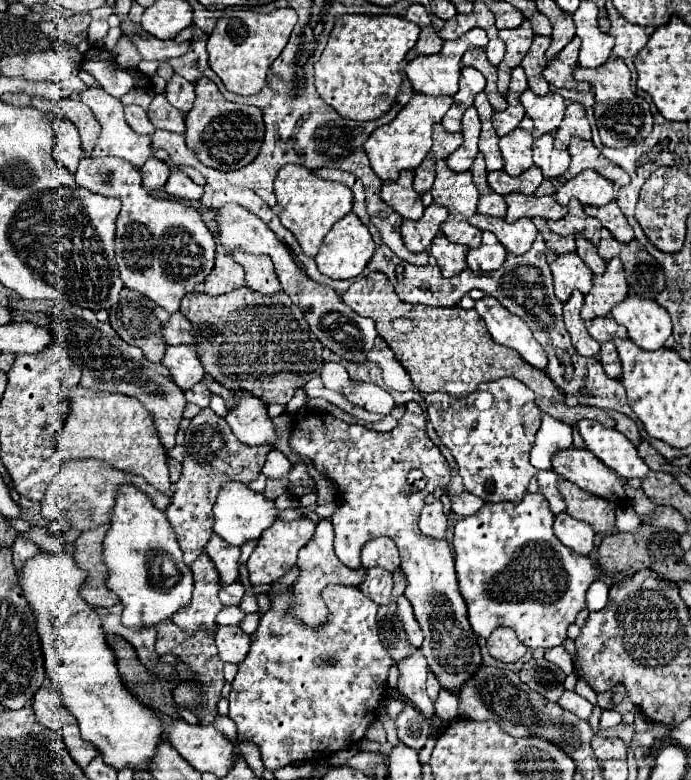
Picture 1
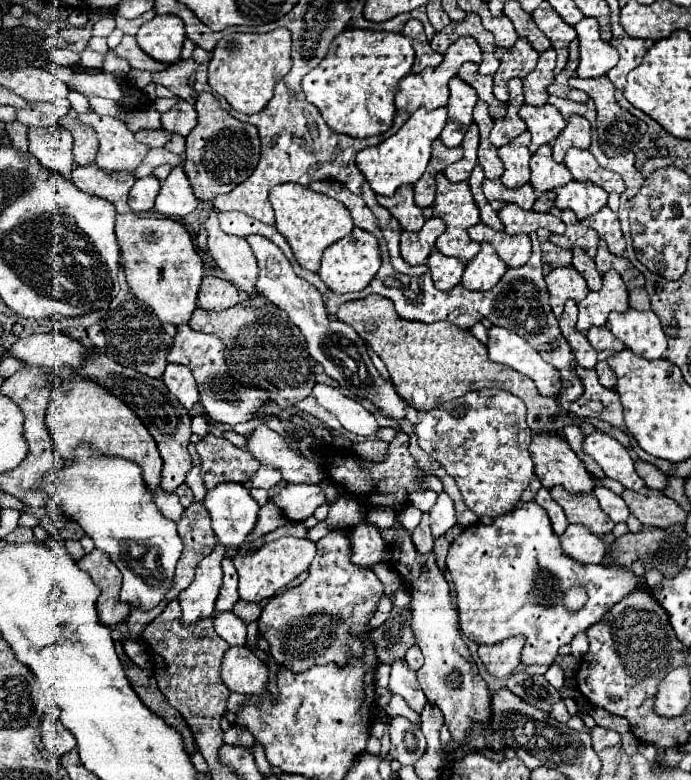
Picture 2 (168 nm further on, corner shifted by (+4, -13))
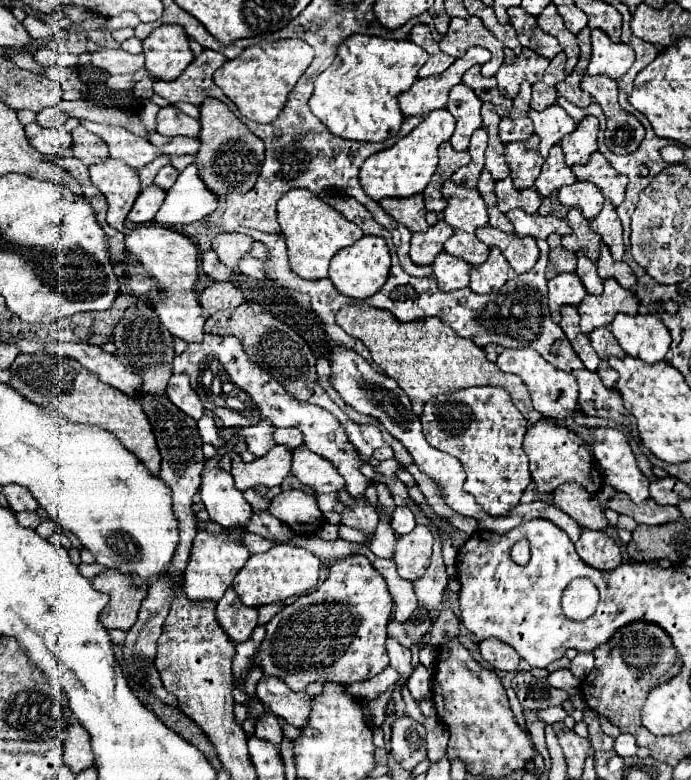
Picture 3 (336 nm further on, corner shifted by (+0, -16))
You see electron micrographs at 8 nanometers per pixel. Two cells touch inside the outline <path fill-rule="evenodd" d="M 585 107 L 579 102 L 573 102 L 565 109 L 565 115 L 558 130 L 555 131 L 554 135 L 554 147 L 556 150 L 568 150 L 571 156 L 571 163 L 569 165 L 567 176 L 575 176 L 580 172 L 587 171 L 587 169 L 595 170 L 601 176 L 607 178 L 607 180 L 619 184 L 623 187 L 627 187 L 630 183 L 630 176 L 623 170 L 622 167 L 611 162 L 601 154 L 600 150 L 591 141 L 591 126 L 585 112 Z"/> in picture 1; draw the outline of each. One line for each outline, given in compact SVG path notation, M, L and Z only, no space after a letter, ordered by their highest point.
M573 102L566 107L563 121L553 134L556 150L568 150L570 140L574 137L591 140L592 130L585 109L579 102Z
M574 137L570 140L568 151L571 156L571 163L567 176L572 177L590 169L623 187L627 187L630 183L629 174L622 167L605 158L591 140Z

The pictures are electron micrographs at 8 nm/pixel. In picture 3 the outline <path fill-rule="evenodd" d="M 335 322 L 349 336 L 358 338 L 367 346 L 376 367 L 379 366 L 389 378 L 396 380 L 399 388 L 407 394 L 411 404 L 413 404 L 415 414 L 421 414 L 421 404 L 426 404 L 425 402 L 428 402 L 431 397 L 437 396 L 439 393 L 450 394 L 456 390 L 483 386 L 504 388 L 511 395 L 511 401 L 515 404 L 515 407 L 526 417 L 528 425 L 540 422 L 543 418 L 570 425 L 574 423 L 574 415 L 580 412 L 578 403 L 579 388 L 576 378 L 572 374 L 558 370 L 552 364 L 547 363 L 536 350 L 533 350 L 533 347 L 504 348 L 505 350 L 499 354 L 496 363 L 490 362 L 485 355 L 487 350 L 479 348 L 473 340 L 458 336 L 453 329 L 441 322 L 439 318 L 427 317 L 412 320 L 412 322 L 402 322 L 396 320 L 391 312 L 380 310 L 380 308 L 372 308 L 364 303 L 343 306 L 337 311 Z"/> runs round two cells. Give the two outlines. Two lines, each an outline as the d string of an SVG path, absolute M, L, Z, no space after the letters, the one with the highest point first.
M349 304L345 305L337 311L335 322L340 328L345 330L349 336L358 338L367 346L367 350L371 352L371 358L375 362L376 367L379 366L382 372L389 376L392 380L397 381L397 385L413 404L413 412L421 414L421 404L426 404L431 397L437 396L439 393L450 394L456 390L468 389L471 387L495 386L504 388L511 395L511 401L518 408L519 412L526 417L528 425L540 422L543 419L540 412L532 405L528 390L516 374L501 372L496 363L490 362L486 358L487 350L479 348L473 340L458 336L453 329L447 324L441 322L439 318L427 317L412 322L402 322L396 320L391 312L380 310L380 308L372 308L368 304Z
M533 347L528 348L504 348L499 354L496 364L501 372L516 374L525 384L531 403L540 412L544 419L560 421L566 425L574 423L574 415L580 412L578 403L579 388L576 378L568 372L558 370L552 364L544 360Z

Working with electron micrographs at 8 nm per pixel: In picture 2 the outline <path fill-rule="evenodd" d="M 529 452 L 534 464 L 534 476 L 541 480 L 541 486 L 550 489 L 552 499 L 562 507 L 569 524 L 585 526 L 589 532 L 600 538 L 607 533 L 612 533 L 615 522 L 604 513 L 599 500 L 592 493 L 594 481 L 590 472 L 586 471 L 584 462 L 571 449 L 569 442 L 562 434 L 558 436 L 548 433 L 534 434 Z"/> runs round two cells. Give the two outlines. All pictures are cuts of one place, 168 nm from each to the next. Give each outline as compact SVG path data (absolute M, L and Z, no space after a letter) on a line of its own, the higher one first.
M548 433L534 434L531 445L529 445L529 452L534 464L534 476L541 480L541 486L550 490L553 487L560 486L572 495L592 493L594 481L590 472L586 471L584 462L571 449L569 442L565 440L562 434L558 434L558 436L552 436Z
M556 486L551 488L550 494L562 507L569 524L585 526L589 532L600 538L612 533L615 522L604 513L594 493L572 495L563 487Z

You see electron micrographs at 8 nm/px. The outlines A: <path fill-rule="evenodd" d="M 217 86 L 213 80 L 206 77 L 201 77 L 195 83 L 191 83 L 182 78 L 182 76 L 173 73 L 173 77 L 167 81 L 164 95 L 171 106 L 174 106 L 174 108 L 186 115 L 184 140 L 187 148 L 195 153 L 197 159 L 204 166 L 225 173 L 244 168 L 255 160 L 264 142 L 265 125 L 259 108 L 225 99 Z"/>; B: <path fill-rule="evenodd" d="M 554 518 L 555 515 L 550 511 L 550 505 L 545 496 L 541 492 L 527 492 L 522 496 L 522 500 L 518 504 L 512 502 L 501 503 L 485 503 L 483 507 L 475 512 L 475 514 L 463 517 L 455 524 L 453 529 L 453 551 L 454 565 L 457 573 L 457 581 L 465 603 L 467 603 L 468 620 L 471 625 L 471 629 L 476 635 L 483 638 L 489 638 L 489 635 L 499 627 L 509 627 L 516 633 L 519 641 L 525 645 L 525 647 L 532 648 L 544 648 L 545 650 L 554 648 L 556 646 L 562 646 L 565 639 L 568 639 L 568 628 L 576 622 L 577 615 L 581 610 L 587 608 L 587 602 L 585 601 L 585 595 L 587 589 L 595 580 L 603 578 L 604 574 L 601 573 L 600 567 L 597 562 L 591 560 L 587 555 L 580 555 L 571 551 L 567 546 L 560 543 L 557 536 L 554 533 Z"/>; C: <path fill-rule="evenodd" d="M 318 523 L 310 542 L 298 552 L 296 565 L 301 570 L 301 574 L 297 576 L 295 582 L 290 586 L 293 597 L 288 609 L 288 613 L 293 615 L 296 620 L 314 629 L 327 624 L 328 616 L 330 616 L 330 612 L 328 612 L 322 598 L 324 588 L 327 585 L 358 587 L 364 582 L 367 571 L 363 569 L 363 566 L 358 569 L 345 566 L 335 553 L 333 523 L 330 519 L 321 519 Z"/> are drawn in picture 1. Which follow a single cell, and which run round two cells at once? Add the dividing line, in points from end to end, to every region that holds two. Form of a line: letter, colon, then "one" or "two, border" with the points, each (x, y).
A: two, border (194, 83), (195, 99), (192, 103), (192, 108), (185, 114)
B: one
C: one

